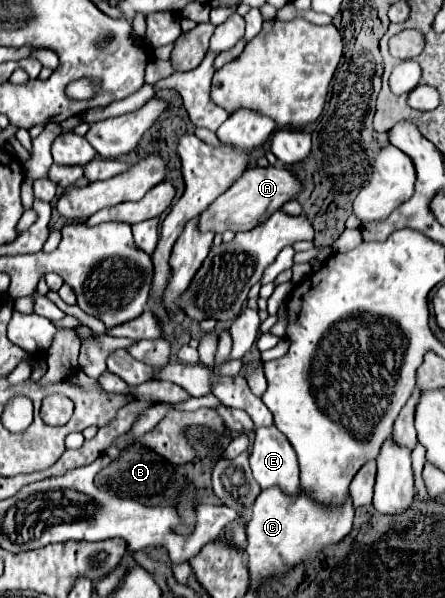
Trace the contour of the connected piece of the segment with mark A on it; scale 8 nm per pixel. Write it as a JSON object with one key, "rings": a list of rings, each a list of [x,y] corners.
{"rings":[[[253,167],[243,173],[239,181],[231,185],[229,191],[219,195],[201,215],[199,215],[199,231],[213,231],[213,233],[225,233],[225,231],[251,231],[255,225],[261,223],[267,209],[269,215],[277,209],[281,209],[283,203],[295,199],[295,195],[301,191],[299,179],[283,169],[283,167]]]}

